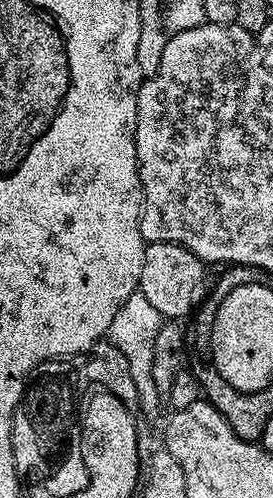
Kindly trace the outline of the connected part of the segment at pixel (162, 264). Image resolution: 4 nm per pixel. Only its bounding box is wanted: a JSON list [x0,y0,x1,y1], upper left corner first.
[138,242,207,320]

